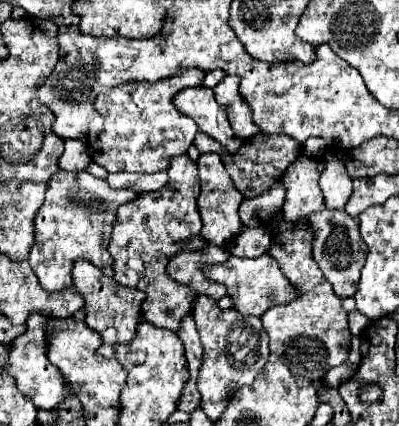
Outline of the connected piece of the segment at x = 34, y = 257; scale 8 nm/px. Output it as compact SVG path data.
M58 171L52 177L52 183L46 191L46 201L44 205L36 211L34 217L34 245L30 249L30 267L36 273L40 285L46 291L62 291L72 287L72 267L78 259L84 259L100 269L112 267L112 257L108 253L108 243L112 235L112 225L116 221L116 211L120 205L134 201L138 195L128 191L128 189L112 189L106 179L96 179L88 171L82 173L72 173L72 171Z

